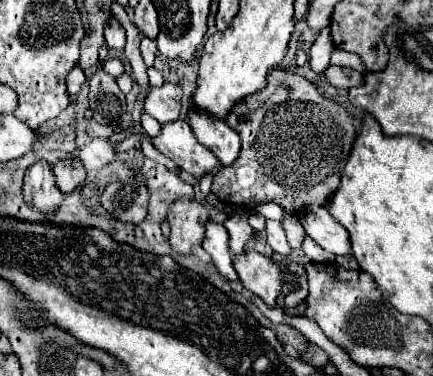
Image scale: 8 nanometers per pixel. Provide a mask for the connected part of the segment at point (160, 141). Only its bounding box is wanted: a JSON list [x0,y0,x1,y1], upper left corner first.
[150,120,220,176]

